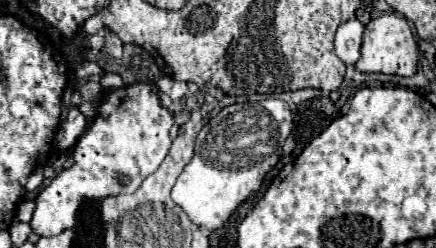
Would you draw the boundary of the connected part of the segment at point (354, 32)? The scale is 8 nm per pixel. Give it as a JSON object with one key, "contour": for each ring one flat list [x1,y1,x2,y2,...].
{"contour":[[354,17,350,21,344,21,334,37,336,45,336,55,346,63,354,65,356,59,360,59,360,43,362,43,362,33,364,25]]}

